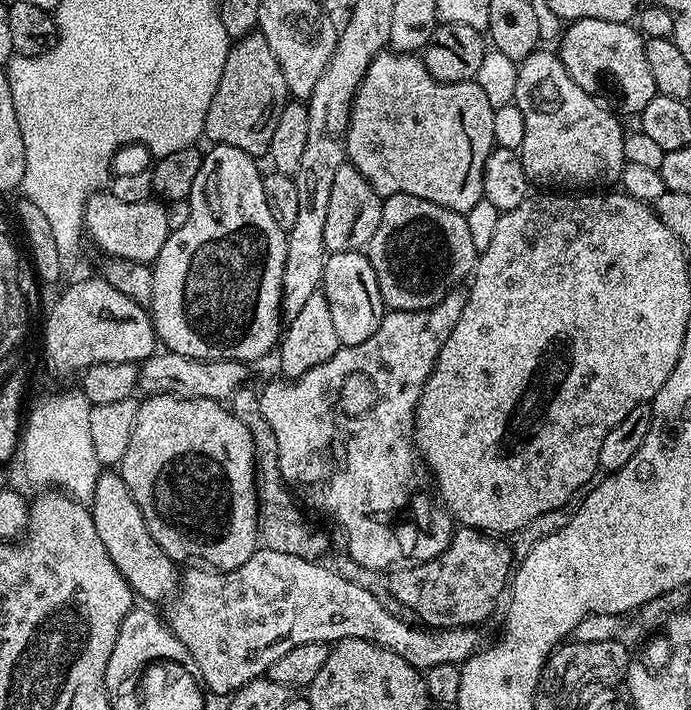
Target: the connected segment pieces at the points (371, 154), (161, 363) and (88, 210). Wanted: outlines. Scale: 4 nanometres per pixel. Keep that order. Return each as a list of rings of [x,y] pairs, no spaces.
[[[385,50],[374,58],[370,70],[366,70],[366,78],[356,91],[348,123],[346,156],[381,198],[399,192],[414,194],[414,198],[426,198],[426,202],[438,202],[438,206],[466,214],[484,199],[482,174],[486,158],[496,143],[494,116],[482,86],[478,86],[475,80],[436,80],[430,70],[426,70],[419,55]]]
[[[158,350],[139,365],[139,391],[148,396],[181,396],[227,401],[240,388],[249,383],[249,365],[243,360],[195,360],[182,354]]]
[[[111,190],[95,192],[84,207],[84,230],[105,253],[105,257],[130,259],[151,265],[158,258],[170,231],[166,222],[167,207],[159,199],[149,198],[142,202],[122,202],[114,198]]]

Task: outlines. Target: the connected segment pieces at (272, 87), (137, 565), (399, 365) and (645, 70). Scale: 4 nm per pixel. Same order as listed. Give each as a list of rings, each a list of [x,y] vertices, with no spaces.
[[[254,31],[229,47],[222,82],[218,82],[214,102],[210,102],[210,110],[206,110],[204,136],[210,138],[212,144],[234,146],[253,158],[267,157],[270,138],[274,138],[278,118],[282,118],[282,110],[289,102],[282,66],[278,66],[278,58],[274,58],[264,35]]]
[[[101,471],[98,486],[94,486],[90,511],[94,530],[98,530],[98,538],[102,538],[106,554],[110,554],[110,562],[118,566],[118,572],[126,578],[133,593],[144,602],[167,601],[178,587],[177,561],[170,559],[166,550],[154,542],[154,534],[150,534],[150,526],[146,526],[146,518],[142,518],[142,510],[138,510],[138,502],[134,502],[134,494],[130,494],[130,486],[126,486],[119,471]]]
[[[453,290],[446,294],[446,298],[442,298],[442,302],[438,302],[428,310],[385,311],[378,330],[374,330],[374,334],[370,334],[370,338],[366,338],[366,342],[358,342],[358,346],[345,344],[329,360],[306,370],[295,379],[279,378],[280,380],[266,385],[264,389],[259,389],[262,415],[269,422],[271,430],[274,430],[275,441],[278,442],[277,464],[281,468],[281,480],[304,504],[306,502],[310,507],[317,508],[318,511],[325,512],[328,516],[333,516],[340,523],[340,528],[344,531],[345,538],[348,539],[348,552],[352,555],[353,562],[361,564],[364,568],[369,568],[372,572],[380,572],[383,568],[392,570],[405,562],[433,560],[435,556],[441,556],[446,550],[446,546],[452,541],[454,521],[451,515],[438,507],[431,491],[429,491],[430,493],[420,492],[427,484],[429,487],[430,472],[422,463],[422,457],[416,447],[414,425],[416,422],[416,404],[419,402],[422,390],[434,370],[436,359],[446,342],[446,338],[450,338],[450,330],[454,330],[454,326],[458,326],[458,318],[462,318],[462,306],[466,306],[465,293]]]
[[[582,18],[567,25],[560,40],[558,55],[570,78],[621,117],[635,117],[658,95],[650,65],[646,63],[645,37],[631,23],[602,22],[598,18]]]

